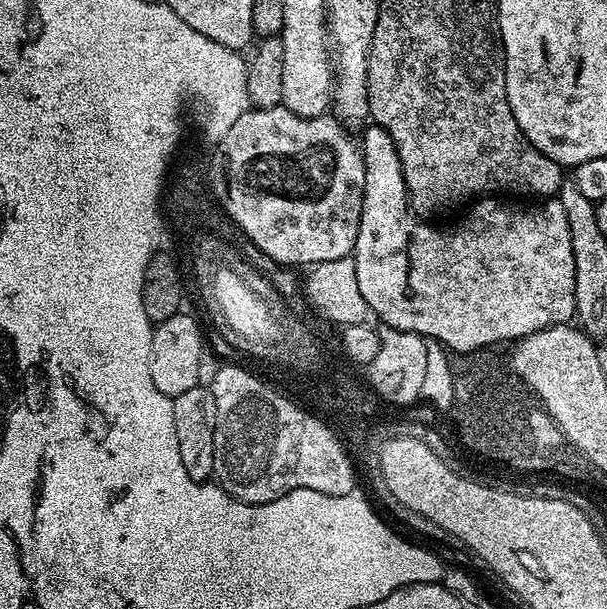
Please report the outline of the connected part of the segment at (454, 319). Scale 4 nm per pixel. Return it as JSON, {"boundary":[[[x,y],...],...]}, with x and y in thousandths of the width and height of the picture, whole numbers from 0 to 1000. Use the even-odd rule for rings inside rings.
{"boundary":[[[608,204],[600,209],[601,222],[591,227],[595,261],[601,271],[601,300],[598,302],[598,348],[591,355],[591,388],[585,394],[580,414],[585,433],[585,455],[591,460],[591,479],[598,479],[598,493],[611,499],[623,524],[633,534],[662,542],[684,545],[702,558],[733,570],[735,576],[748,583],[776,581],[812,571],[817,562],[843,565],[853,555],[865,555],[870,548],[888,545],[903,535],[929,535],[949,517],[947,506],[947,420],[941,414],[941,374],[934,374],[934,348],[928,343],[923,323],[900,325],[890,335],[865,335],[871,338],[843,338],[843,330],[820,328],[812,322],[799,322],[781,330],[771,340],[773,353],[755,371],[741,378],[725,378],[720,371],[705,371],[705,363],[695,361],[682,351],[674,337],[674,317],[664,296],[664,279],[657,269],[656,250],[644,223],[624,205]]]}

